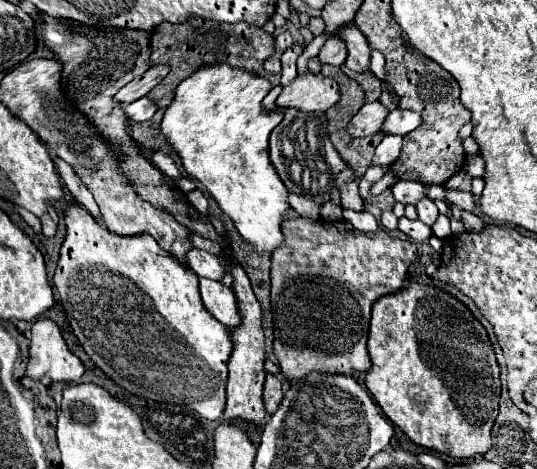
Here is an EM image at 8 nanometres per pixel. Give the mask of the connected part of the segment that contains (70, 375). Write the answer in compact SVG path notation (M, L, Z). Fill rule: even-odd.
M39 318L31 328L27 376L41 380L49 376L53 382L75 384L85 368L81 360L67 348L59 326L49 318Z

